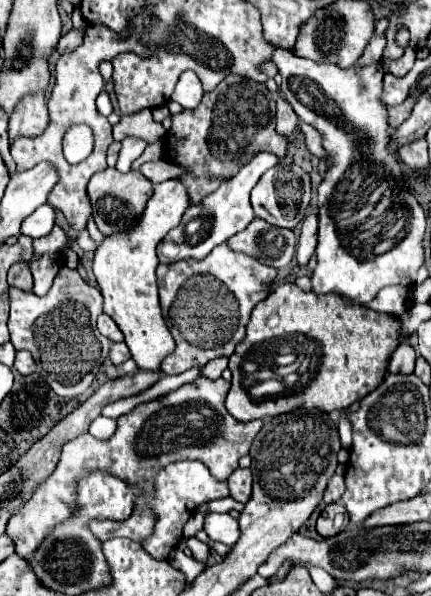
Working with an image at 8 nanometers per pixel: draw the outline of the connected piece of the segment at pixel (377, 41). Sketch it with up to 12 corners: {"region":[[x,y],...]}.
{"region":[[373,35],[355,68],[381,59],[385,35]]}

